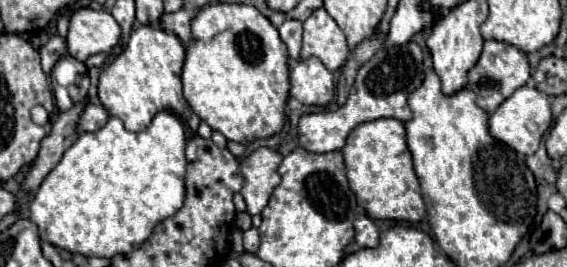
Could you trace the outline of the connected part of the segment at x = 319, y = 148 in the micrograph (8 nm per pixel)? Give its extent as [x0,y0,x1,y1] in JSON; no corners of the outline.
[299,42,425,154]

